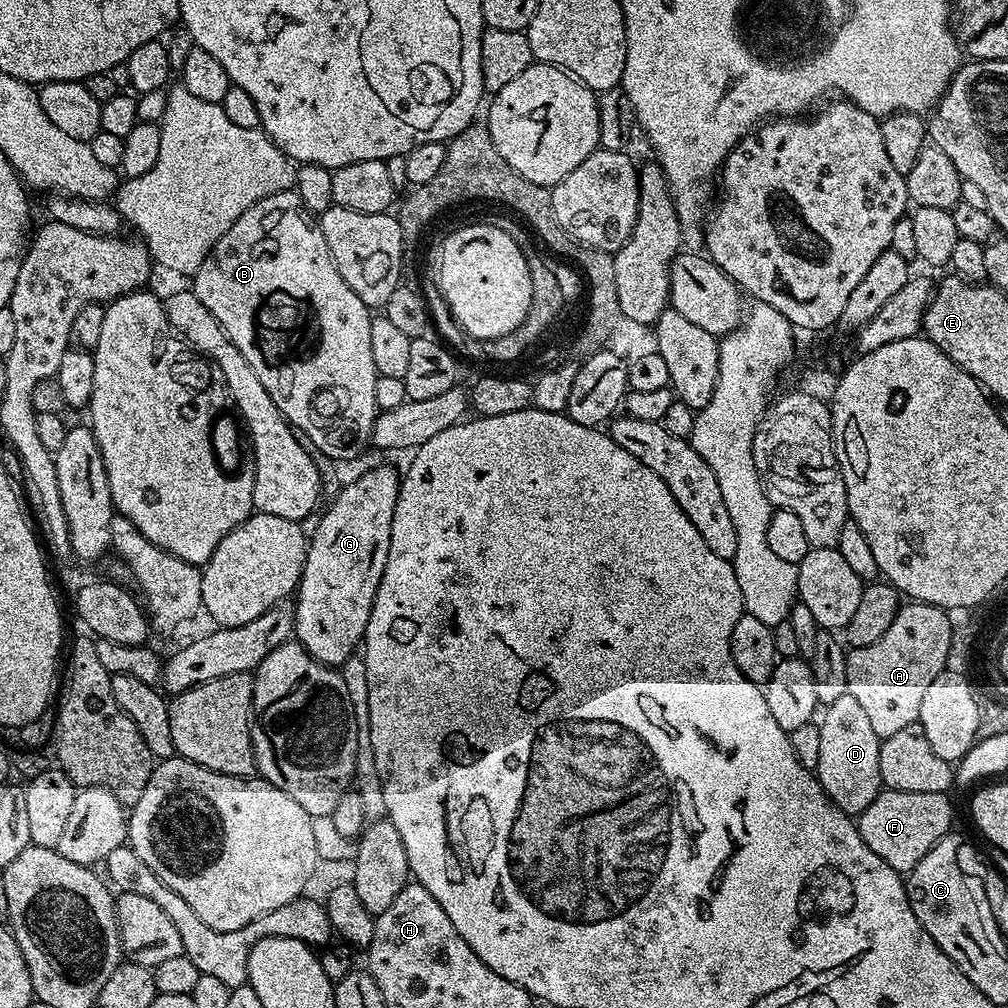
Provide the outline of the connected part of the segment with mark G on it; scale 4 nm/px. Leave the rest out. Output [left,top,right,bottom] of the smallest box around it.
[294,464,401,666]

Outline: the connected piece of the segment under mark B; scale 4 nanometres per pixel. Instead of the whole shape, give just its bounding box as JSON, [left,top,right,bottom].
[190,190,378,460]

